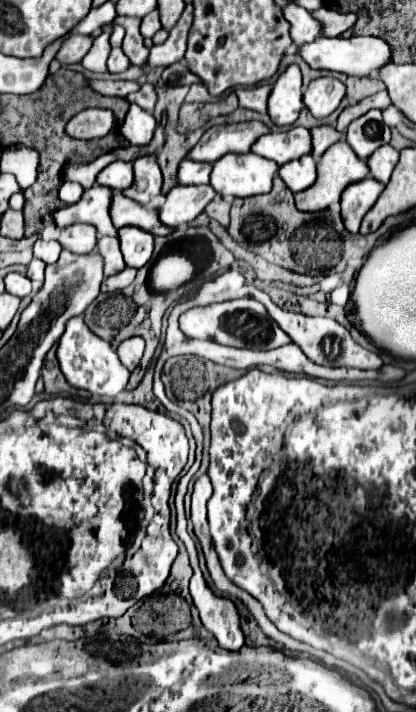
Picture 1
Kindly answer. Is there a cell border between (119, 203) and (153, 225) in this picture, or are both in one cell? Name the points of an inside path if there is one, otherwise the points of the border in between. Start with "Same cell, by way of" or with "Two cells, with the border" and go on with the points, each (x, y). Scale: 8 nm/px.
Same cell, by way of (137, 213)

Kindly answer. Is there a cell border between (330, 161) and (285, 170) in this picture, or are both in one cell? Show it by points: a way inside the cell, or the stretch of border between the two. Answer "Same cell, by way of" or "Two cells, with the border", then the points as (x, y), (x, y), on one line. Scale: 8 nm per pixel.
Two cells, with the border (294, 194), (305, 191), (310, 185), (314, 184), (317, 177), (317, 160)

